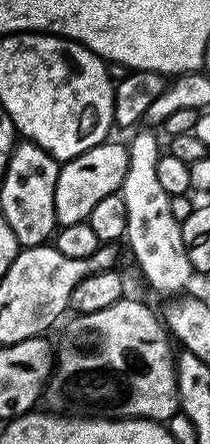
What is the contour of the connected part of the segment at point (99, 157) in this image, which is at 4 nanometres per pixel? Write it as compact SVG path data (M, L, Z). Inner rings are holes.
M108 140L97 144L97 148L89 148L89 152L81 152L81 156L62 163L53 196L56 223L59 226L68 226L86 222L89 212L93 212L93 207L104 196L114 194L122 187L128 162L129 152L126 145L122 141L119 143Z

